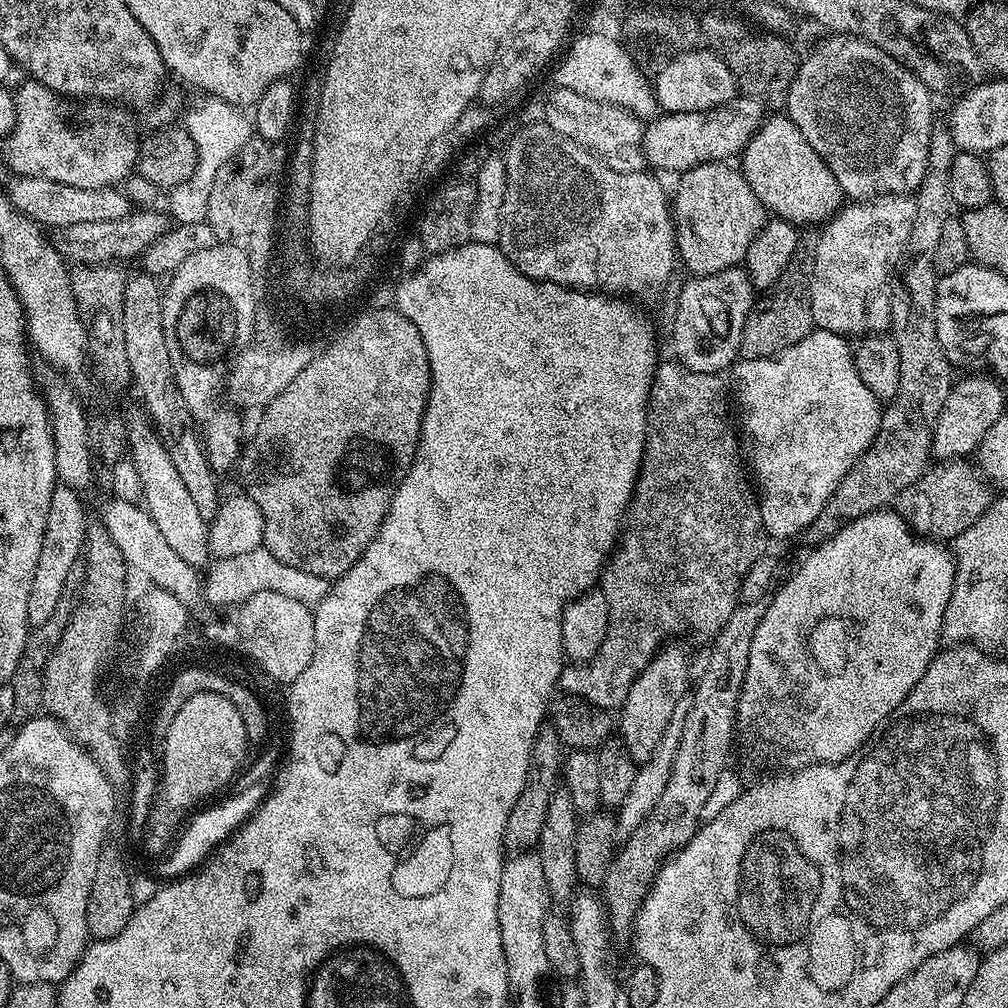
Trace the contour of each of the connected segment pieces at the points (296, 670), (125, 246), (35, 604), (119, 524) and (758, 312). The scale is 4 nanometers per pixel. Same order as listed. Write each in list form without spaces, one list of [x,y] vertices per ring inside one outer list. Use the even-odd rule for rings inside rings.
[[[262,590],[245,601],[241,623],[247,648],[255,657],[252,664],[281,686],[295,682],[298,674],[310,666],[314,650],[314,612],[309,605],[274,590]]]
[[[131,211],[126,218],[118,218],[110,222],[78,222],[74,226],[63,229],[59,233],[58,249],[65,261],[73,265],[82,264],[111,264],[125,262],[143,257],[148,248],[158,238],[168,233],[170,216],[167,211],[136,212]]]
[[[57,483],[54,494],[50,494],[50,510],[46,513],[46,534],[42,534],[42,554],[38,554],[38,567],[34,570],[34,582],[30,582],[30,599],[26,601],[28,623],[32,628],[50,622],[58,602],[66,595],[70,570],[81,559],[84,539],[90,517],[84,513],[81,493],[66,484]]]
[[[108,498],[101,510],[99,519],[106,526],[106,530],[110,534],[110,538],[114,538],[114,546],[118,546],[118,550],[122,550],[122,558],[124,563],[128,565],[133,573],[143,576],[147,583],[154,580],[160,581],[165,588],[172,588],[170,580],[184,580],[184,590],[173,590],[177,596],[182,596],[184,600],[193,601],[197,595],[196,579],[200,576],[197,569],[192,567],[190,562],[185,562],[178,553],[170,546],[166,546],[166,538],[162,538],[162,533],[158,530],[158,526],[154,522],[154,518],[150,518],[150,514],[141,507],[140,504],[131,504],[130,502],[122,502],[115,498]]]
[[[801,246],[796,250],[796,258],[772,288],[763,293],[764,296],[753,303],[750,314],[746,318],[746,326],[742,330],[740,356],[745,360],[761,360],[777,356],[790,346],[802,342],[814,331],[812,322],[812,294],[810,277],[814,252],[811,247]]]

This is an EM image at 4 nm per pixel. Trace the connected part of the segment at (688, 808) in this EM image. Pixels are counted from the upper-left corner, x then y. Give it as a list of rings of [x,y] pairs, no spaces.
[[[764,602],[737,603],[730,618],[726,618],[720,631],[711,637],[712,649],[708,652],[708,661],[700,677],[697,680],[695,677],[690,692],[690,714],[686,714],[686,722],[682,725],[682,742],[678,742],[678,754],[674,754],[670,782],[666,782],[662,798],[658,798],[654,810],[646,814],[642,826],[638,826],[634,834],[623,837],[602,885],[604,909],[608,911],[608,926],[612,929],[613,937],[631,937],[638,910],[652,889],[661,864],[684,848],[690,838],[694,838],[702,823],[702,806],[706,806],[718,778],[729,767],[728,751],[732,748],[732,740],[734,744],[736,732],[736,707],[746,676],[746,666],[750,664],[750,642],[767,609],[767,603]]]

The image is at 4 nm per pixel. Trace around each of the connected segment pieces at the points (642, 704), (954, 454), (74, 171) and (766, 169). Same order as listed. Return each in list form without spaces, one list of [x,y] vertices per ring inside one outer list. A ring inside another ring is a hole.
[[[676,642],[665,643],[653,660],[638,674],[638,678],[634,678],[634,682],[630,686],[630,694],[626,694],[626,702],[618,709],[618,715],[620,715],[620,720],[618,716],[618,738],[626,746],[632,760],[643,762],[652,757],[666,730],[666,722],[670,722],[670,714],[674,714],[676,701],[685,699],[689,688],[687,650],[679,648]]]
[[[968,374],[965,380],[957,379],[950,390],[950,398],[942,405],[932,431],[932,456],[937,461],[963,460],[975,453],[976,447],[998,418],[1005,415],[1004,392],[988,374]]]
[[[38,80],[25,81],[20,89],[15,89],[16,121],[2,140],[4,160],[16,176],[46,178],[79,188],[110,188],[120,186],[134,172],[140,158],[140,144],[128,121],[129,113],[123,107],[97,103],[88,112],[88,124],[75,128],[63,124],[64,108],[57,93]]]
[[[769,115],[760,129],[750,138],[742,153],[742,171],[750,188],[773,217],[790,223],[823,225],[842,207],[838,178],[826,166],[824,159],[802,138],[802,130],[787,115]]]

